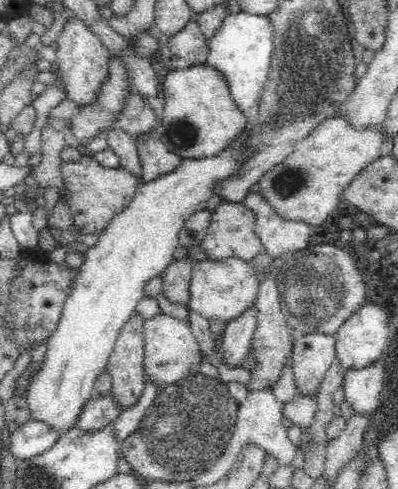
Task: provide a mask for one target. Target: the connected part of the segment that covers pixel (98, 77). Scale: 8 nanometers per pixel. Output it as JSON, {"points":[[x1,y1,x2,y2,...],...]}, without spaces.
{"points":[[78,16,66,20,56,41,57,62,67,86,67,99,75,102,79,107,94,103,94,99,98,97,98,89,106,81,106,71,110,61,108,48]]}

